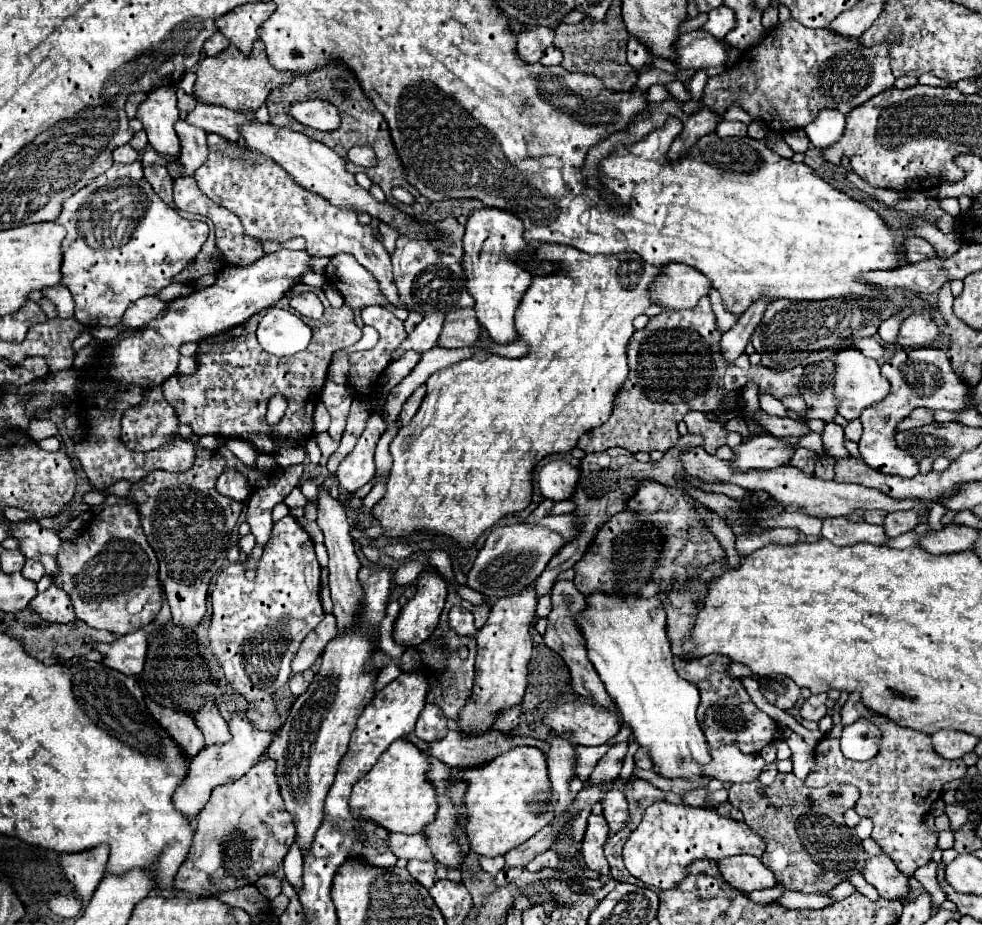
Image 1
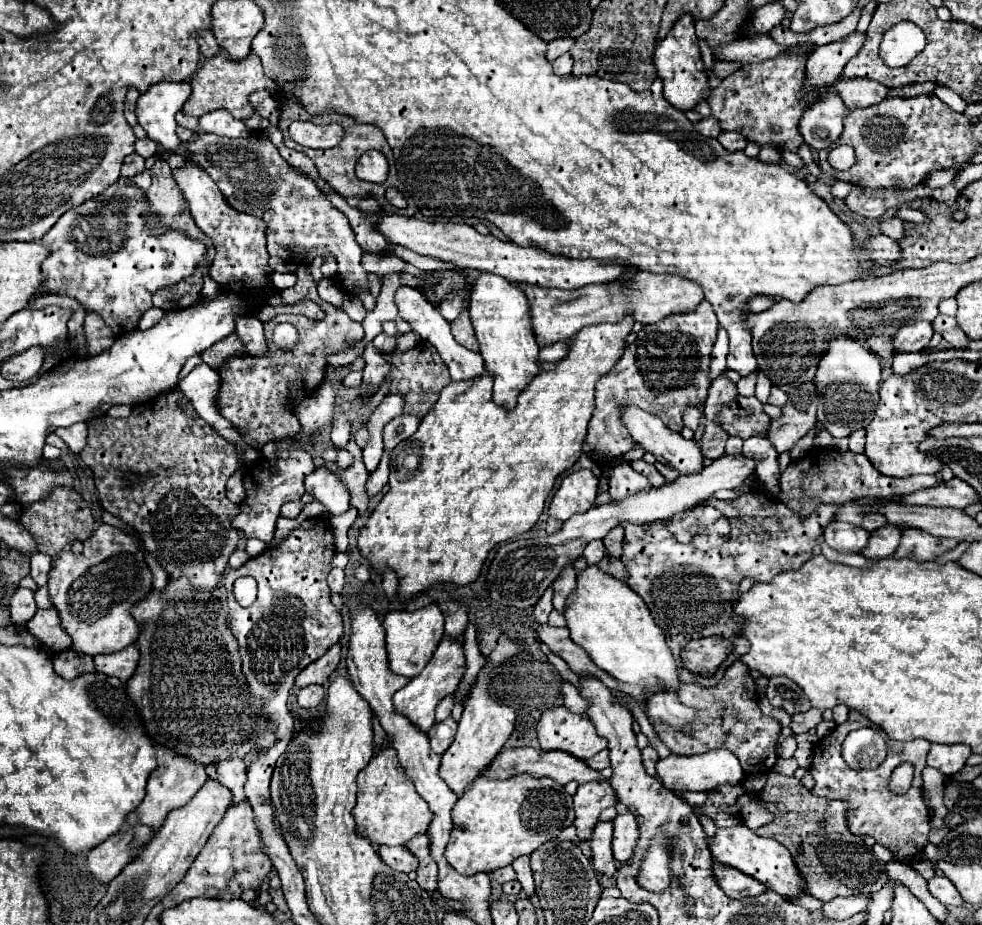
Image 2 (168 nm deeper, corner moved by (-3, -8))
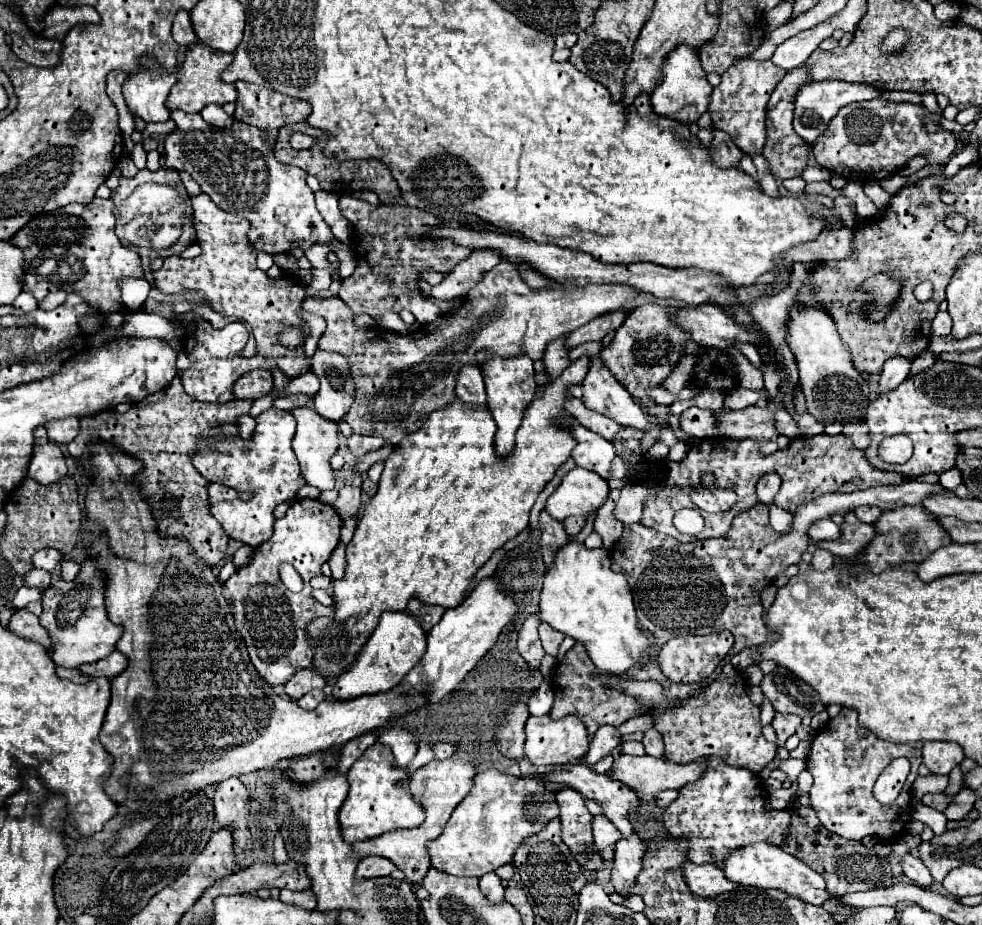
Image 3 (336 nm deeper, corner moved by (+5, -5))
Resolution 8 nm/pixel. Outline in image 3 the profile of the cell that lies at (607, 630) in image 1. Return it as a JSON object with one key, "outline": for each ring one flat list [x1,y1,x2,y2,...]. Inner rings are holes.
{"outline":[[569,540,565,546,561,546,557,550,551,568,545,570,545,580,543,580,543,588,541,588,541,602,539,602,539,618,541,618,541,622,549,624,551,628,573,636,577,642,583,642,593,664,599,670,609,672,609,674,623,676,631,666,641,662,641,658,645,656,645,650,649,648,647,638,637,628,635,604,633,604,629,584,623,574,617,574,611,570,611,554,605,548,589,550,583,544]]}

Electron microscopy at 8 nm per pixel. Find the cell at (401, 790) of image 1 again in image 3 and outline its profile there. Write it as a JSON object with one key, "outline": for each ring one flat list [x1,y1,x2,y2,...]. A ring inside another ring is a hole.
{"outline":[[373,744,363,752,359,760,347,772,349,794,339,810,339,828,345,842,355,844,359,840,375,838,383,832,399,828,417,828,423,824,423,808,409,794,409,776,395,764,393,752,389,746]]}

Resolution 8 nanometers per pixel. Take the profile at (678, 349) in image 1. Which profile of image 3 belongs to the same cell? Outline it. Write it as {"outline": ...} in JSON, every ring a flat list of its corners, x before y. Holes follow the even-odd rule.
{"outline":[[659,304,637,306,627,316,625,324,615,332,613,344,601,350,601,360,611,370,611,374,619,380,619,384,627,388,631,396,641,398,653,416,663,420,667,420,667,406,659,406,651,402,645,390,651,386,661,386,663,380,673,372,679,356,685,354,683,344,685,340,689,340,689,336,669,320,671,312,673,312,673,306,659,306]]}

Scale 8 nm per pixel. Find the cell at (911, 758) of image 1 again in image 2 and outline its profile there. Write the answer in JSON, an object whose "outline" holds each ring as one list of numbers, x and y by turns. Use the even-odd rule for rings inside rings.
{"outline":[[851,709,849,717,845,723,837,725,827,737,819,739,813,751,813,761,809,767,809,773,815,779,815,785,811,789,813,795,817,797,829,797,829,799,845,799,849,801,849,815,847,823,851,833,855,835,871,835,879,845,891,851,893,859,901,863,909,863,915,857,923,853,923,849,929,845,929,819,931,811,925,801,925,791,923,791,923,781,921,781,921,771,925,767,925,759,929,753,931,743,925,739,913,739,909,743,889,739,883,731,881,735,887,741,887,759,871,771,855,771,851,769,843,757,841,757,841,743,849,731,849,725,867,725,867,717,863,717,861,711],[897,763,911,763,915,767,915,777,907,793,897,795,889,787,889,779]]}

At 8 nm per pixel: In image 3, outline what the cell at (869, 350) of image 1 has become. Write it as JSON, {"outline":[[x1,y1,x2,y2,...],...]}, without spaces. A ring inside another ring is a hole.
{"outline":[[901,356,890,358,879,376,879,390,877,396,883,396,891,390,895,390,909,375,913,361]]}

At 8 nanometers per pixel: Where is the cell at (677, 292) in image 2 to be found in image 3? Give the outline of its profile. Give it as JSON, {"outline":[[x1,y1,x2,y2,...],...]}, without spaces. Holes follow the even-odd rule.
{"outline":[[501,260,467,294,461,308,441,314,435,322,415,330,415,356,413,332,395,334,381,326,357,328,353,324,355,314,337,296,307,296,303,310,323,316,327,322,319,348,339,352,351,362,357,394,343,420,355,434,381,436,397,446,401,438,411,432,413,418,417,432,429,414,443,410,457,398,455,378,463,366,483,366,491,356,529,356,531,360,541,360,545,346,561,334,569,334,601,314,619,308,633,310,637,294,635,288,619,284,529,290,517,268,511,266,511,262]]}

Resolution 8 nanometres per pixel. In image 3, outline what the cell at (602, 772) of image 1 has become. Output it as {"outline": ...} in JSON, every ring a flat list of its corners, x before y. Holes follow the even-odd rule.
{"outline":[[563,788,555,794,559,804,559,820,561,820,561,840,569,846,577,864,587,872,597,872,607,868,607,862,601,858,595,848,591,834,591,820,583,796,573,788]]}

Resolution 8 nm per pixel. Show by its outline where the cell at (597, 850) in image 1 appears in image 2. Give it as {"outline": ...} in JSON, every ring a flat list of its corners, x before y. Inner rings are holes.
{"outline":[[611,821,607,823,597,823,593,829,593,837,591,837,591,853,593,853,593,867,595,871,613,877,617,867,615,867,615,859,613,859,613,851,611,851,611,837,613,837,613,825]]}

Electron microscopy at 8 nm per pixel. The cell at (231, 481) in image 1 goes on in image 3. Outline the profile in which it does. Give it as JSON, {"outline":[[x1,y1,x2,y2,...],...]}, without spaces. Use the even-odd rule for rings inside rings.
{"outline":[[209,484,207,486,207,492,209,492,209,502,211,504,217,504,217,502,223,502,223,500,235,500,239,498,239,494,223,484]]}

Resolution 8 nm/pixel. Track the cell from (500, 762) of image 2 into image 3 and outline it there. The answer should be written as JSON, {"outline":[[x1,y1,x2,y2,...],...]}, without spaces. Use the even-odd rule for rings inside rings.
{"outline":[[573,764,573,766,557,768,557,770,551,772,551,774,543,774,541,780,563,782,563,784,575,788,581,796,595,800,595,802,601,806,603,814,617,826,617,830,619,830,625,838,629,838,629,836,635,832,635,826,633,826,633,822,631,822,629,816,639,808,639,796,637,796,633,790,629,790,627,786,623,786,623,784,619,784,619,782,611,782,611,778,607,778,607,774,595,774,595,772,591,772,585,764]]}

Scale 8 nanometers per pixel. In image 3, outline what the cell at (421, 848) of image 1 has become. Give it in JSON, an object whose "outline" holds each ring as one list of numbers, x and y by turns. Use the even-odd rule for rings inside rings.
{"outline":[[369,856,363,858,357,866,355,872,355,880,363,882,367,878,379,878,379,876,389,876,395,870,395,864,387,858,379,858,379,856]]}

